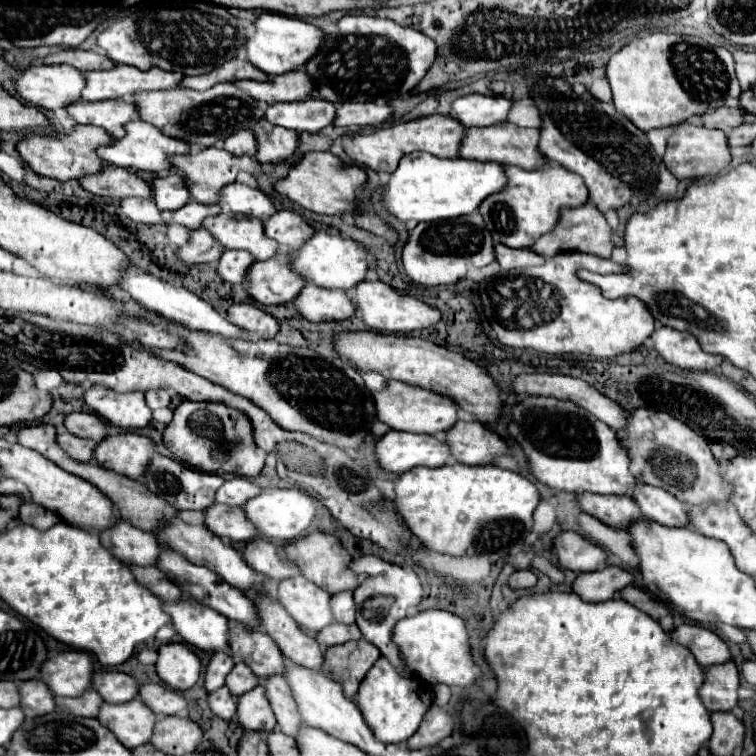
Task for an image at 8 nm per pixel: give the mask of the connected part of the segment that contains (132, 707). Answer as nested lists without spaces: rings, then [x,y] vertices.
[[[139,698],[123,704],[103,702],[97,716],[97,720],[107,726],[129,750],[141,746],[143,742],[149,742],[155,718],[157,716]]]

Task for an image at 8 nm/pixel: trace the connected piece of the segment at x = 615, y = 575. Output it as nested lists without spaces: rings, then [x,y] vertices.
[[[605,566],[595,572],[581,572],[573,582],[573,592],[585,602],[605,602],[617,596],[617,590],[631,584],[631,574],[617,566]]]

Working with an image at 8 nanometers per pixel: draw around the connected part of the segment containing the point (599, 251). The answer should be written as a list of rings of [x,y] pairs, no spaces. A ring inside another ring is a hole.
[[[587,202],[579,208],[563,210],[561,212],[561,222],[549,234],[543,234],[531,248],[537,254],[543,254],[545,258],[553,258],[559,252],[575,252],[575,250],[585,252],[585,254],[593,254],[593,256],[611,258],[615,242],[611,238],[611,226],[607,224],[603,212],[599,212],[591,202]]]

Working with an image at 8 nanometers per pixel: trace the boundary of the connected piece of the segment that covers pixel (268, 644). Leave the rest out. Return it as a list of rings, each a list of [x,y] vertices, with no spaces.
[[[229,622],[229,654],[239,656],[257,676],[283,674],[285,658],[269,634],[249,630],[241,622]]]

